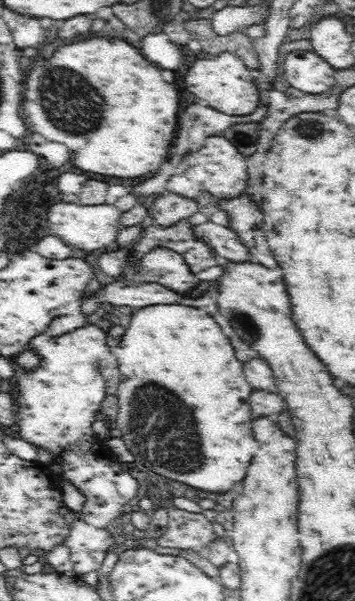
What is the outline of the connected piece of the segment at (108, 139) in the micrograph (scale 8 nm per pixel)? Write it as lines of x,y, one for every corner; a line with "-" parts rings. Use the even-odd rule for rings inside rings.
93,35
93,37
85,37
85,39
73,39
71,43
63,43
55,49
55,53
51,53
47,57
49,61
49,67
45,67
45,73
43,77
39,79
39,103
33,99
20,99
21,107
20,113
23,115
22,120
24,125
27,127
27,132
35,131
39,135
43,135
45,141
57,141
57,143
63,143
69,151
69,161
71,165
79,167
79,169
85,169
85,171
93,171
93,173
101,173
101,175
113,175
113,177
138,177
138,176
152,176
155,175
162,167
163,161
165,161
165,155
167,155
167,145
169,145
169,139
173,135
173,129
175,129
175,115
177,115
177,89
163,81
157,67
151,65
145,57
141,57
137,53
135,47
131,47
129,43
121,41
121,39
109,39
109,37
101,37
101,35

